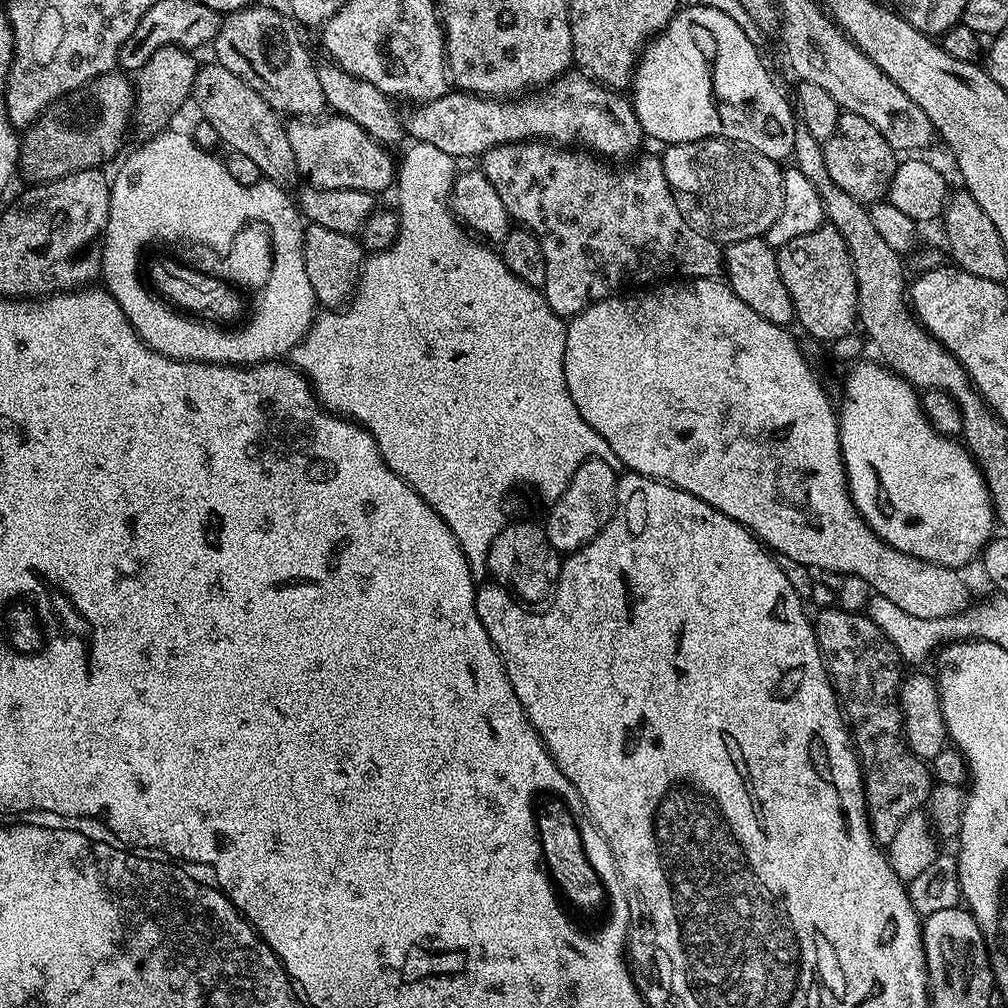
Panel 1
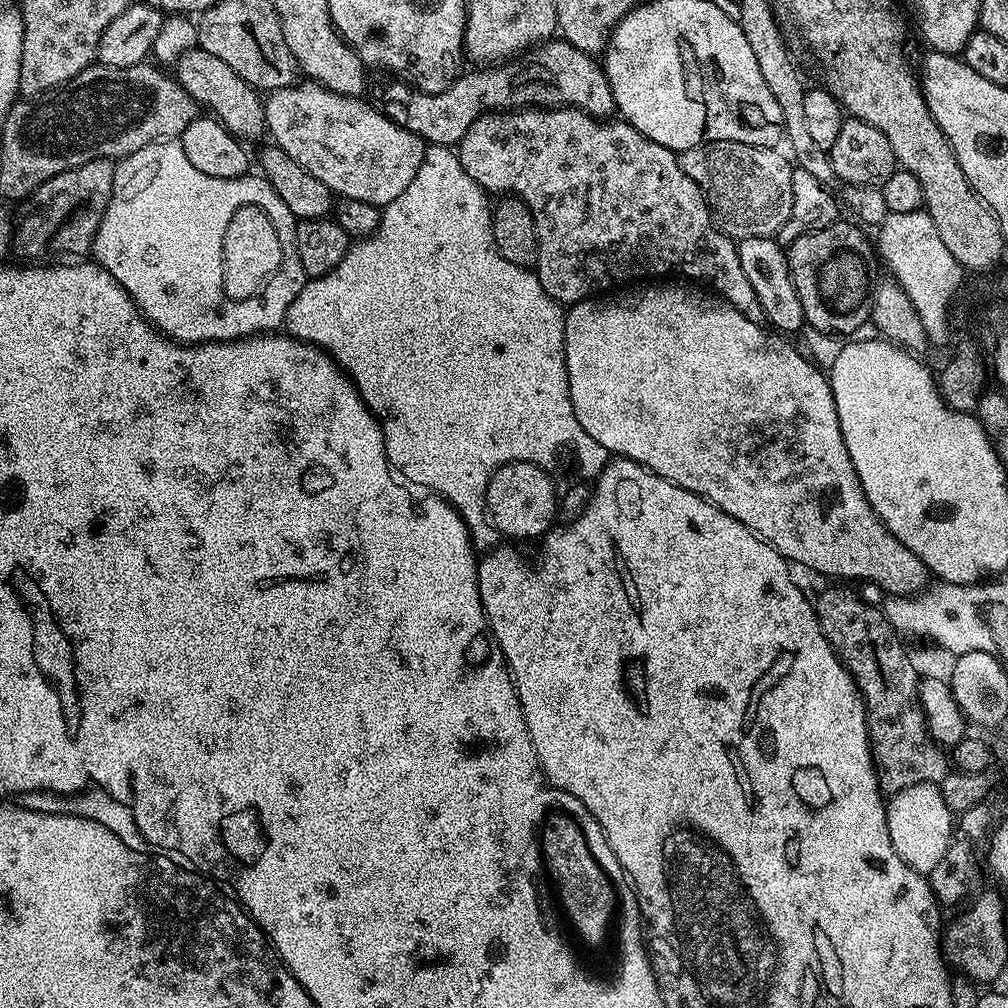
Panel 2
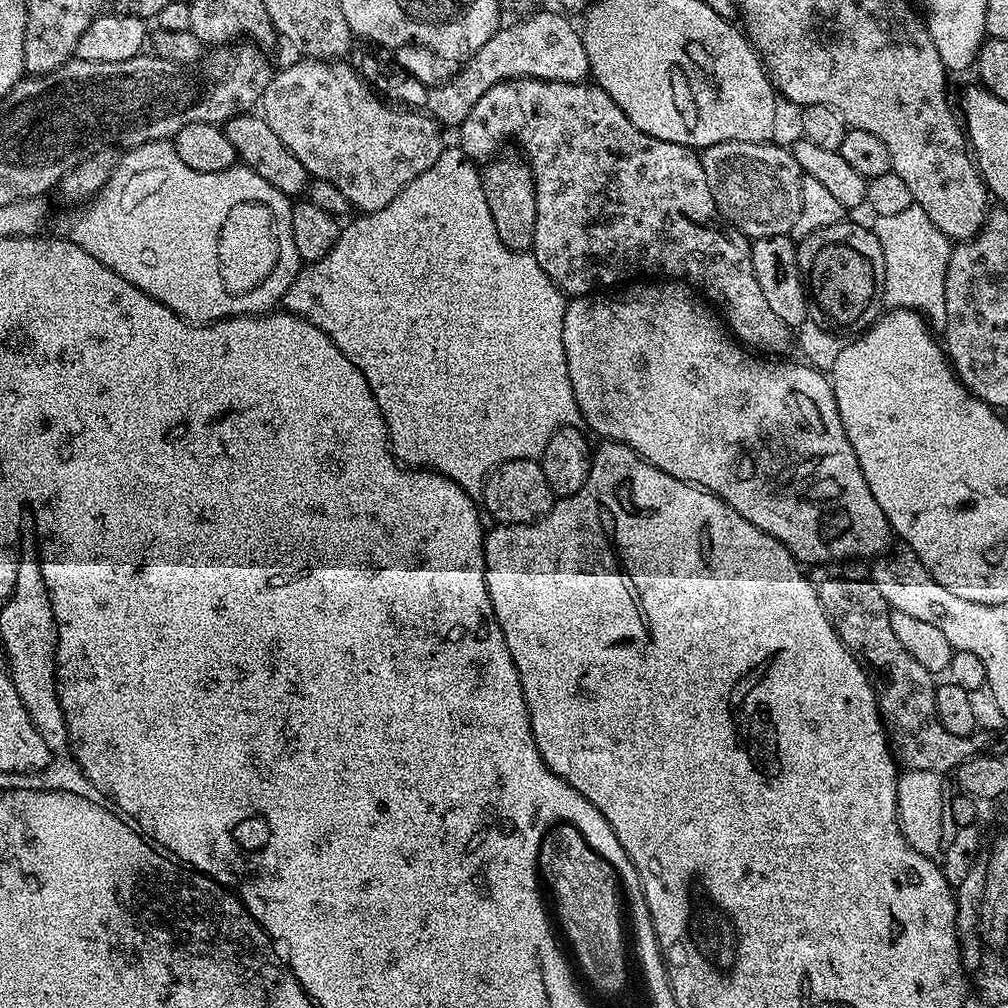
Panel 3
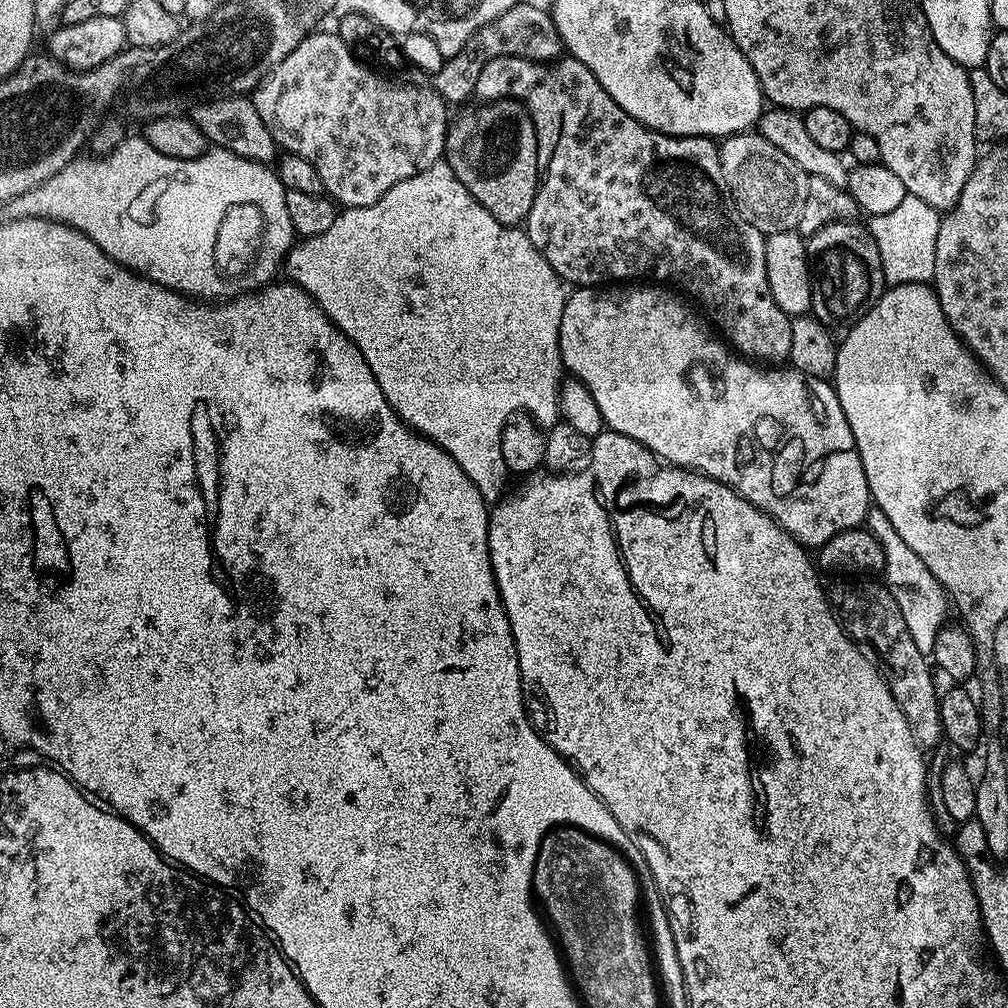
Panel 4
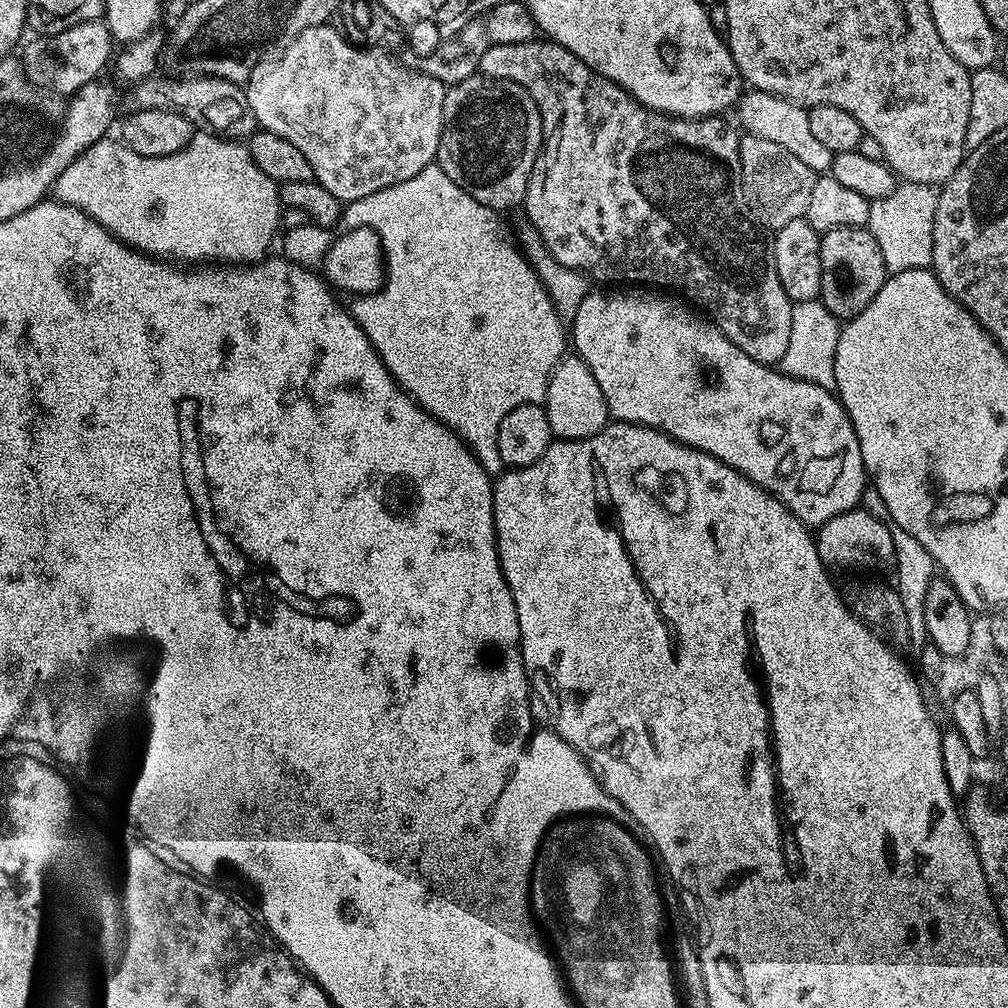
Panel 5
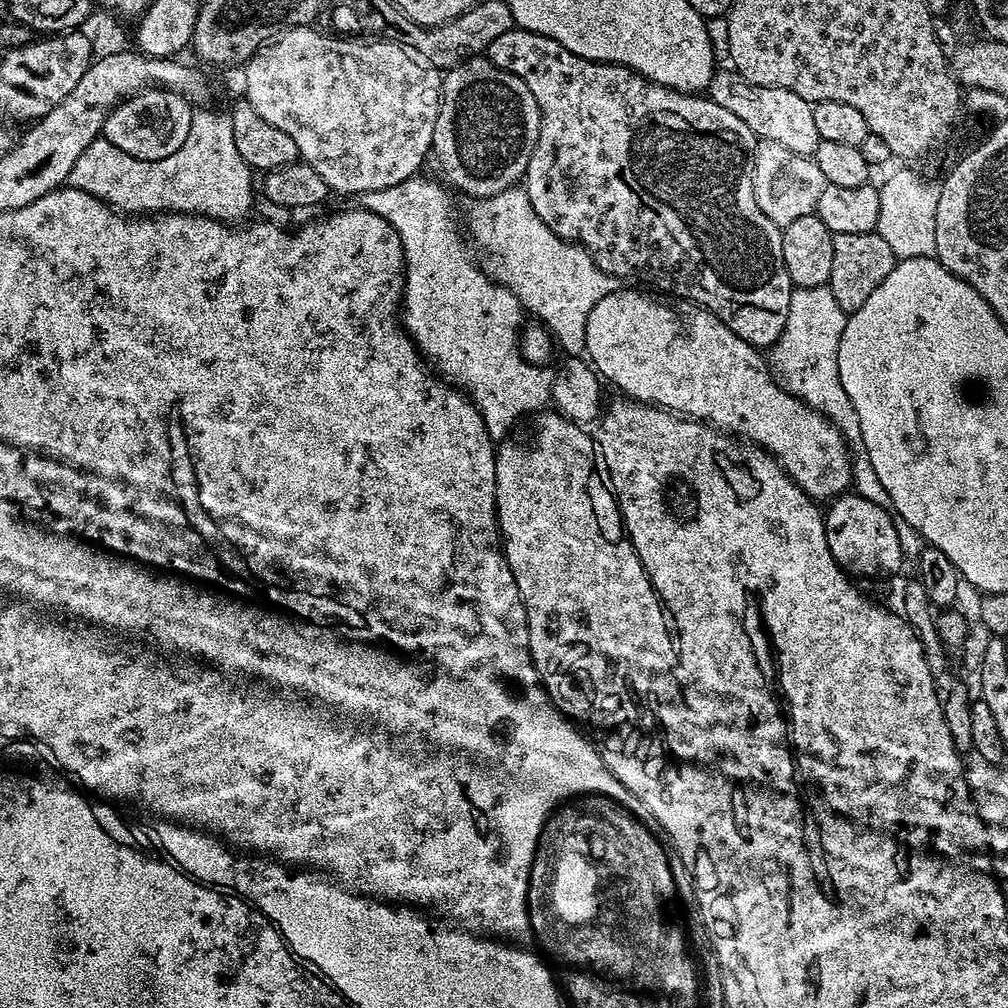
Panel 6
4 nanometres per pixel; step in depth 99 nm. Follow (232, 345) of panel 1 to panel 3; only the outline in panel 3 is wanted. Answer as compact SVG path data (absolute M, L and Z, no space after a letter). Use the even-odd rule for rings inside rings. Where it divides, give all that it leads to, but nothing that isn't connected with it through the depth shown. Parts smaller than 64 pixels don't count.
M155 140L141 148L127 149L121 155L114 174L97 196L83 205L84 208L72 220L66 232L67 239L77 244L90 258L98 258L102 266L114 270L118 278L126 278L138 290L150 298L162 302L174 314L197 326L215 324L217 320L228 320L232 316L254 316L267 314L283 301L290 282L302 267L298 250L294 246L294 234L288 221L280 226L283 234L280 244L280 268L272 276L272 288L256 288L245 296L220 296L220 276L216 276L217 229L229 223L232 211L239 209L248 200L268 200L272 208L287 213L289 197L284 196L266 178L258 178L256 172L243 166L233 166L222 172L190 170L182 158L178 158L175 147L167 140Z

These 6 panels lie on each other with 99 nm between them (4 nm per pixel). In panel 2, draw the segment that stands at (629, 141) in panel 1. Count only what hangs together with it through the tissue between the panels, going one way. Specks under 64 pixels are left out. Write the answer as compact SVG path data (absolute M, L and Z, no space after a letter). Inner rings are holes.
M553 38L551 40L545 40L543 44L537 44L535 48L531 49L527 53L526 58L516 58L511 62L500 62L495 66L484 66L479 70L472 70L476 72L468 72L465 76L460 76L451 81L446 87L440 92L425 92L423 90L413 90L407 83L400 84L396 88L396 92L384 92L380 96L380 101L378 101L378 107L380 113L386 118L393 120L398 126L402 126L406 130L410 130L414 134L418 134L421 138L425 140L429 145L432 146L456 146L459 145L460 139L466 134L466 130L470 130L470 126L474 126L474 122L479 116L485 115L489 112L504 112L505 110L523 110L529 106L534 108L577 108L582 110L586 114L597 118L608 118L616 112L616 103L614 102L614 94L610 90L610 82L606 78L601 61L597 59L595 55L578 50L578 46L574 46L569 40L563 38Z

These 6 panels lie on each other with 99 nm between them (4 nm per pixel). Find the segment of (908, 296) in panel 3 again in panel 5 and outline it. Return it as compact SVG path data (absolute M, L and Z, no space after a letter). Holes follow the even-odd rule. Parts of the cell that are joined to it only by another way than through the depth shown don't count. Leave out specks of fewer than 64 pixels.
M904 182L897 185L888 196L871 203L866 227L878 242L884 264L891 273L928 268L931 265L937 195L937 191L931 185Z

